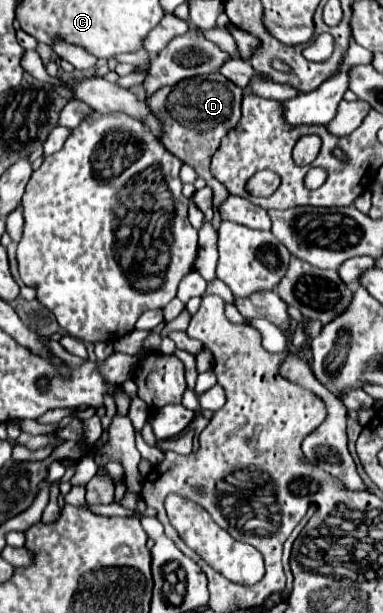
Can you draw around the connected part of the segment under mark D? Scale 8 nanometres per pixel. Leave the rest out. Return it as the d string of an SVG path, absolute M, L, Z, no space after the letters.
M217 71L209 75L183 79L173 87L159 89L151 99L147 99L149 107L163 121L165 127L165 135L161 139L163 147L175 157L179 157L183 163L191 165L197 171L197 175L207 181L207 185L213 189L215 207L223 199L227 199L227 189L209 173L209 165L219 141L241 119L241 99L243 99L243 91L235 87L235 83L231 83L229 79L223 79L223 75Z

